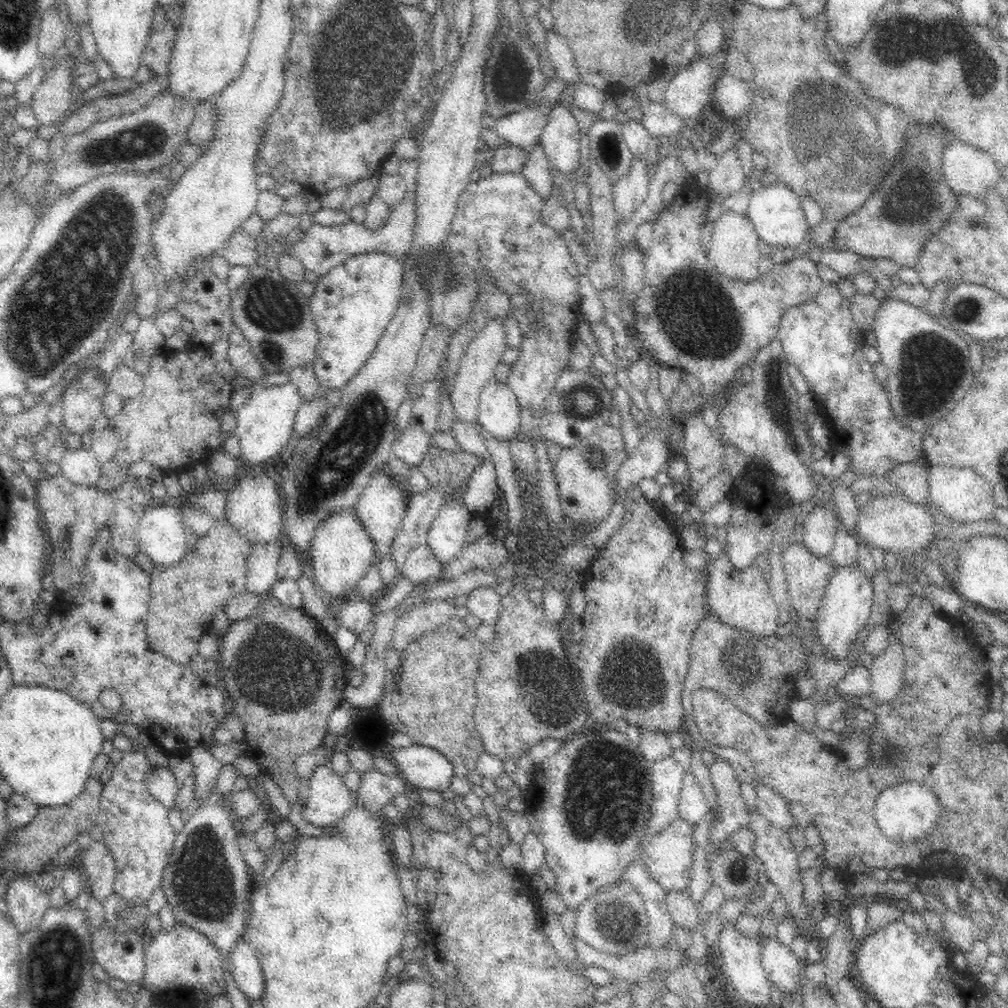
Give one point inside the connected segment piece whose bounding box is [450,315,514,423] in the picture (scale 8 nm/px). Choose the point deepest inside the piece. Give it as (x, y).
(479, 365)

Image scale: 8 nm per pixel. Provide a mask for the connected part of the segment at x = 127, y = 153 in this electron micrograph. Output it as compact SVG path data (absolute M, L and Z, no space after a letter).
M166 89L135 114L127 112L120 118L98 122L68 141L64 141L57 132L50 141L48 156L48 161L54 165L51 182L60 189L74 190L100 176L116 172L146 172L170 165L176 154L189 144L188 130L194 122L195 112L194 106L174 100L169 92Z

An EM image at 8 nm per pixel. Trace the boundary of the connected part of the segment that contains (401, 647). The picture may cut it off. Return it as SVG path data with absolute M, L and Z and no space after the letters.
M455 599L420 603L408 609L408 613L402 613L396 617L395 631L389 644L396 651L403 653L407 646L419 639L426 632L435 631L450 623L456 617Z

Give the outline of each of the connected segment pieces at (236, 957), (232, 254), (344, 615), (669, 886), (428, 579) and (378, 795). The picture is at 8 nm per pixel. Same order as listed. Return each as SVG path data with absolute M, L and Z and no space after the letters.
M244 938L230 950L227 964L231 979L235 987L248 1000L258 1000L263 993L263 974L258 963L258 958Z
M238 227L220 249L231 266L250 267L254 265L254 259L259 253L256 248L258 248L256 237L248 234L244 228Z
M342 598L337 610L336 618L342 628L352 631L356 636L366 632L367 627L373 623L372 606L364 601Z
M678 818L647 851L650 873L667 892L687 891L695 862L697 844L693 840L697 826Z
M424 544L408 554L400 577L406 579L414 588L422 588L438 578L441 567L434 553Z
M378 769L362 774L357 801L372 813L372 817L382 819L386 808L394 806L394 800L399 796L408 796L406 781L400 776L390 778Z

